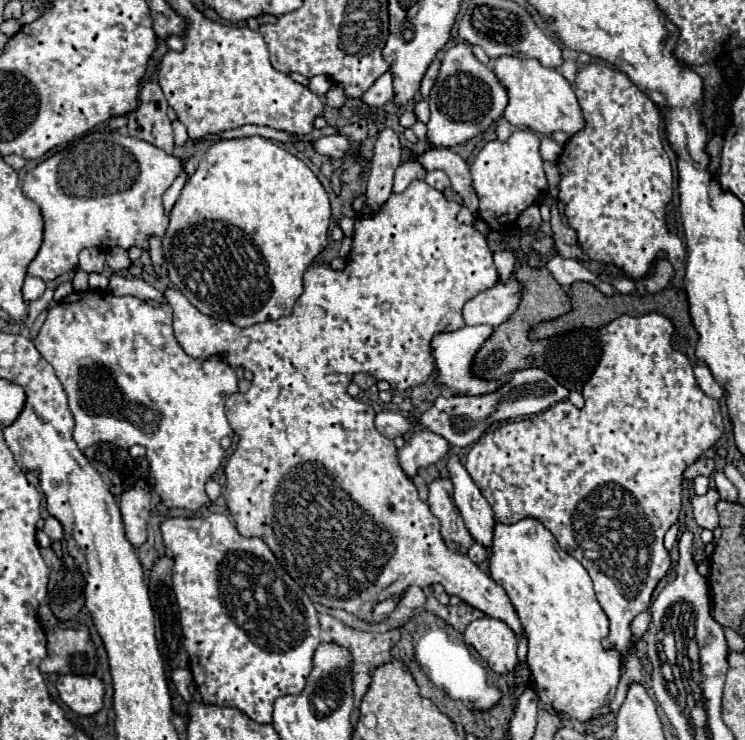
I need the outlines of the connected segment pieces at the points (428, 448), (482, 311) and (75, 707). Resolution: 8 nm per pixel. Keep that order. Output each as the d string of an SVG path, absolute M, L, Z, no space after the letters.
M418 430L410 434L404 448L398 450L398 462L400 468L410 478L414 478L420 468L436 464L446 454L448 454L448 442L442 436L430 430Z
M516 278L506 282L498 280L492 288L480 292L464 306L464 322L468 326L476 324L490 324L500 326L506 322L518 308L522 298L522 284Z
M60 676L56 682L62 702L78 716L92 716L102 708L104 684L98 676Z

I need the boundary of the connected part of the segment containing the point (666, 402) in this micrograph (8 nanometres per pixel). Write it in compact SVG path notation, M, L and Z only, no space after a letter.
M658 312L644 314L644 316L618 316L614 322L610 322L608 326L604 326L600 330L602 358L600 358L600 364L596 366L594 374L592 374L592 380L588 380L584 390L582 390L582 396L586 400L582 410L574 408L570 402L558 402L558 404L550 406L548 410L544 410L536 416L516 420L516 422L510 422L510 424L502 424L500 428L496 428L494 432L486 432L476 444L472 444L472 448L466 456L466 470L470 472L476 486L482 490L484 498L490 502L498 522L514 524L514 522L518 522L522 518L528 518L528 516L538 518L556 536L560 548L566 550L570 556L574 556L586 568L586 572L590 574L590 578L594 582L596 598L598 598L600 606L604 608L604 612L610 620L610 634L602 640L602 646L606 650L610 650L610 648L618 650L620 656L626 656L636 646L630 624L640 612L648 610L656 584L666 576L666 572L670 568L670 554L664 548L664 534L680 516L684 470L690 464L694 464L708 448L712 448L724 432L720 402L714 400L714 398L708 398L698 388L698 384L694 380L694 374L692 374L690 360L682 352L674 350L672 344L670 344L672 332L674 332L674 324L664 314L658 314Z

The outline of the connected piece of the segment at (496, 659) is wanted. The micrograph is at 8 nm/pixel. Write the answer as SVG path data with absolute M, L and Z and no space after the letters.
M484 616L470 622L464 630L464 640L466 644L476 648L476 652L496 674L512 672L518 664L518 638L502 620Z

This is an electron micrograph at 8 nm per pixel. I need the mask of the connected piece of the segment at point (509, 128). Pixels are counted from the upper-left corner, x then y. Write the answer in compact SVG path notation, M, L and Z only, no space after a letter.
M500 118L498 122L496 122L496 132L498 132L498 140L506 140L506 138L510 138L518 128L516 126L512 126L512 124L508 124L504 118Z

